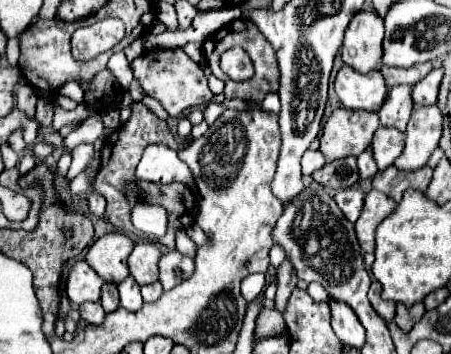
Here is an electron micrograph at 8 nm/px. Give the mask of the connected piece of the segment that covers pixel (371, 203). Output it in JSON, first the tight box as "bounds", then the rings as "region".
{"bounds":[355,190,397,252],"region":[[[371,190],[365,196],[365,206],[355,222],[355,232],[359,238],[359,246],[363,252],[375,250],[375,228],[381,220],[385,220],[393,210],[397,208],[397,202],[391,200],[387,194],[379,190]]]}

